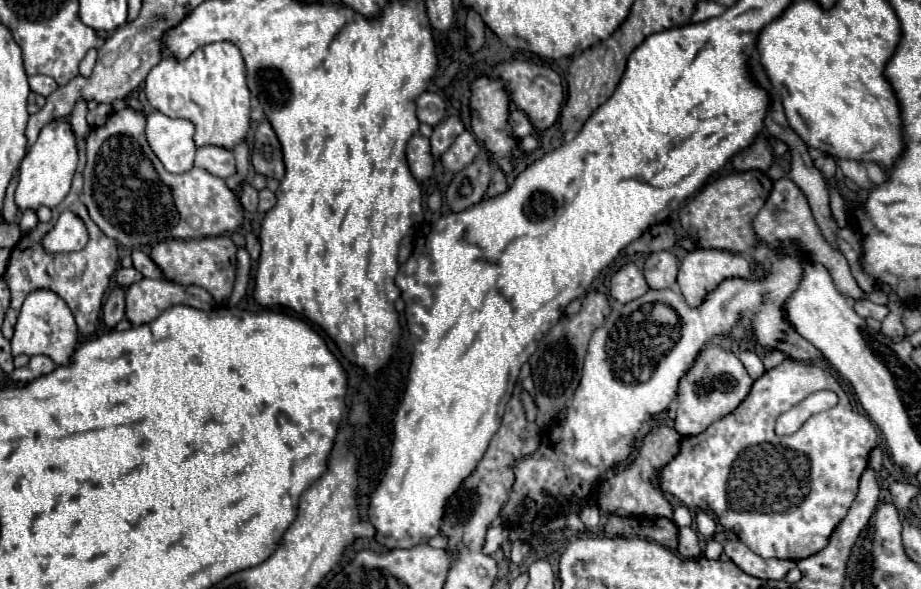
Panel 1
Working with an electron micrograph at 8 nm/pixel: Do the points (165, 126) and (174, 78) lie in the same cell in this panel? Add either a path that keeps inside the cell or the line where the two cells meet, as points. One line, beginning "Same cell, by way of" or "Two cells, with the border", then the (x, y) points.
Two cells, with the border (152, 110), (160, 111), (163, 115), (167, 115), (167, 117), (188, 119), (191, 123), (193, 123), (193, 125), (195, 126), (194, 142), (198, 148)

